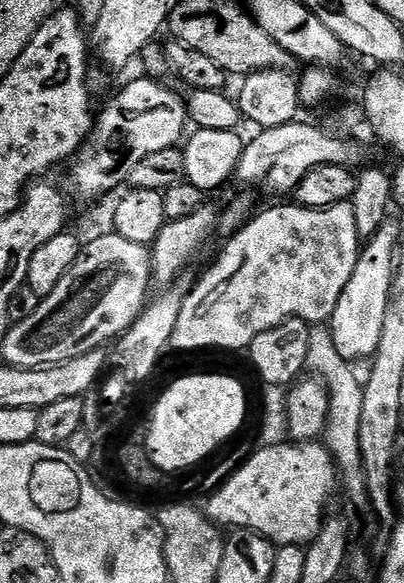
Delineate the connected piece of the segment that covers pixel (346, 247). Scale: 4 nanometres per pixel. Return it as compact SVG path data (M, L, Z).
M341 202L335 206L329 206L323 210L304 208L297 204L290 206L274 206L271 210L255 213L246 225L238 230L229 239L230 242L222 250L222 255L210 266L206 275L199 277L194 283L194 288L183 302L180 318L172 332L169 345L178 350L242 350L245 351L260 336L260 332L268 332L268 328L276 328L276 324L287 322L289 318L299 318L311 324L326 324L331 321L334 309L340 301L341 293L348 285L352 277L353 268L357 264L360 251L360 239L356 232L356 216L352 212L349 202Z

